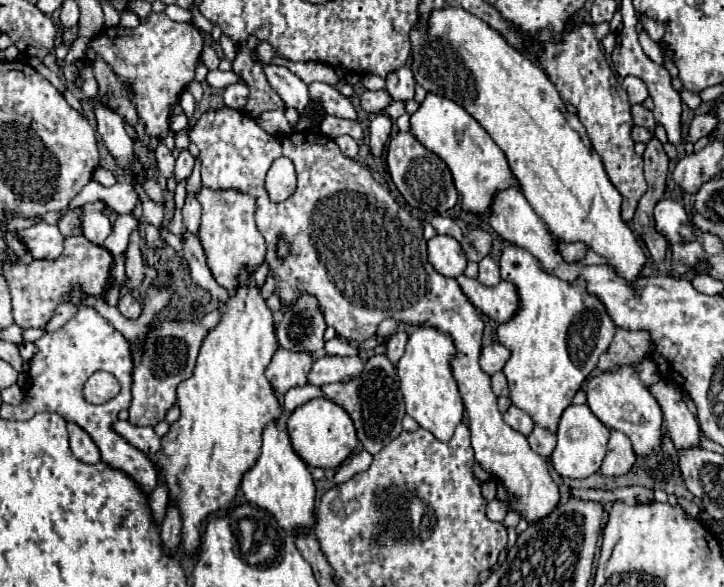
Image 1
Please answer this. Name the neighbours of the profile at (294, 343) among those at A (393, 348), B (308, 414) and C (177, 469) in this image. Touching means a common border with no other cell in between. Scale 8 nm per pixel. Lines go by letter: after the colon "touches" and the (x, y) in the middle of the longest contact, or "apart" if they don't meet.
A: apart
B: apart
C: touches (276, 336)

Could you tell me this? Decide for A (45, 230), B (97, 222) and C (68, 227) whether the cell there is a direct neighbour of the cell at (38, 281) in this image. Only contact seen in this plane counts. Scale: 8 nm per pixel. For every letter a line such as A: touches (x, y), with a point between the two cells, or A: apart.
A: touches (54, 258)
B: touches (90, 240)
C: touches (73, 235)

